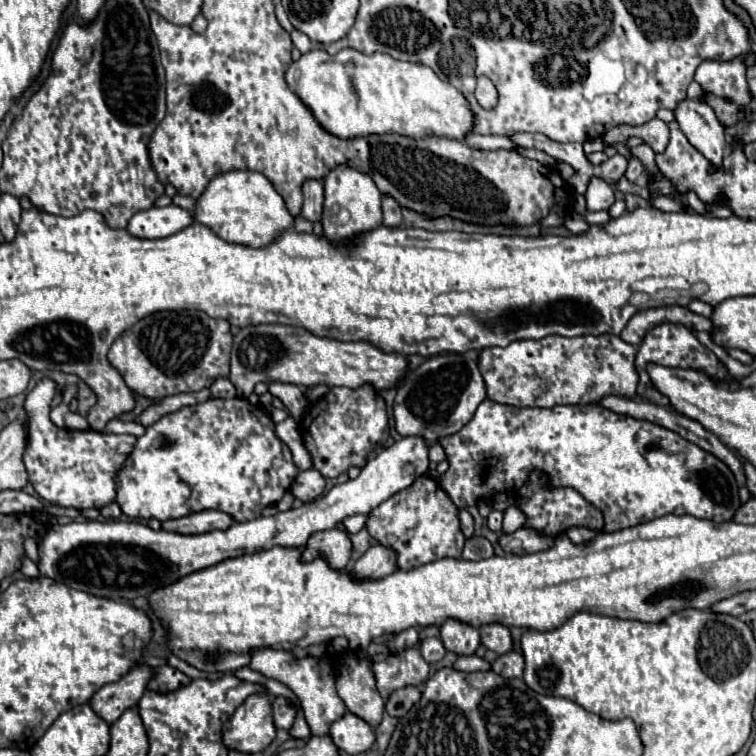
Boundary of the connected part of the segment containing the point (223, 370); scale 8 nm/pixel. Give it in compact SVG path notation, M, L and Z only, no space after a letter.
M201 310L155 312L127 328L111 346L107 360L123 376L129 390L149 400L197 392L217 378L229 378L229 352L233 336L227 320L217 320Z

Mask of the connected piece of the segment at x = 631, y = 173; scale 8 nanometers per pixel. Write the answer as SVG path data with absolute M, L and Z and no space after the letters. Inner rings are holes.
M631 158L631 160L629 160L629 168L627 168L627 172L625 172L625 178L635 184L637 178L641 176L641 172L645 172L643 164L641 164L637 158Z

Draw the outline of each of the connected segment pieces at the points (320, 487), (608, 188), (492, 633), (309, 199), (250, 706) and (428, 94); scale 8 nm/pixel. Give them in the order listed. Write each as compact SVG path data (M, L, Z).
M317 470L299 472L291 484L291 494L301 502L313 502L325 492L325 478Z
M591 178L589 188L587 188L587 210L589 212L601 212L601 210L609 210L611 204L615 202L613 196L613 186L599 180L599 178Z
M487 624L479 628L481 634L481 644L497 654L507 654L511 652L511 634L509 628L503 624Z
M307 180L303 184L303 212L301 216L309 222L319 222L321 214L323 214L323 182L319 180Z
M265 692L251 694L223 726L223 742L229 750L239 752L261 752L265 750L277 734L271 714L273 696Z
M345 48L339 54L331 56L325 50L311 50L293 62L285 74L289 88L303 100L303 104L313 112L315 120L337 138L359 138L371 134L403 134L409 138L451 138L465 142L465 136L471 134L475 126L475 114L467 106L467 98L459 94L449 82L443 82L429 66L401 62L389 54L375 52L371 56Z

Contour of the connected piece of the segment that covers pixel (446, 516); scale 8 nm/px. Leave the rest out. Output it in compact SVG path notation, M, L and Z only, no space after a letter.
M421 476L407 490L401 490L379 504L369 514L367 530L379 544L397 552L397 566L401 570L411 570L439 558L461 558L465 536L459 528L457 512L459 510L451 498L447 498L447 492L439 482L429 476Z

